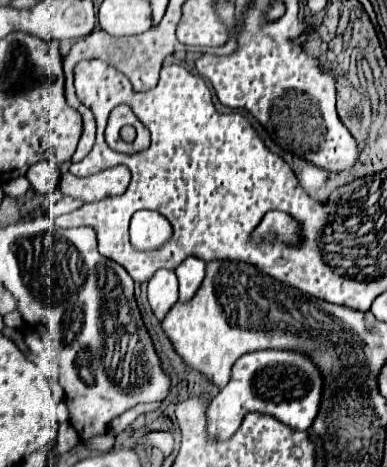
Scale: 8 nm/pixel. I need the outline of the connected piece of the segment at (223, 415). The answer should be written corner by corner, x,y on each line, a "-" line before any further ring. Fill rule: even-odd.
256,350
244,354
232,370
230,382
214,396
208,406
208,432
214,438
228,440
242,418
248,412
272,414
280,422
288,424
294,430
308,430
316,420
320,408
320,390
324,386
324,378
312,362
312,358
304,352
296,350

